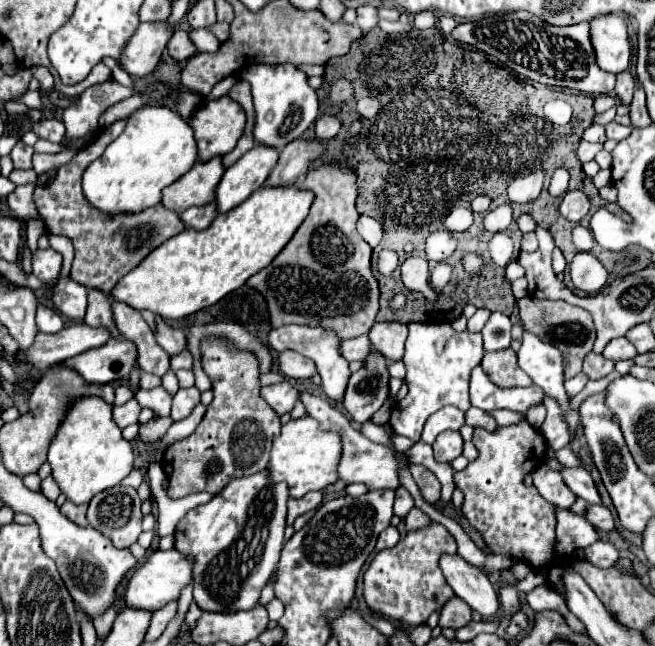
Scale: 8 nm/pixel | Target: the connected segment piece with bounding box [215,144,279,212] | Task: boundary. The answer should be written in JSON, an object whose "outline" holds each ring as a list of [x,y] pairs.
{"outline":[[[255,144],[253,150],[249,150],[233,166],[229,166],[215,194],[219,212],[229,212],[245,198],[249,198],[257,188],[261,188],[269,178],[273,166],[277,164],[277,158],[279,150],[275,150],[273,146]]]}

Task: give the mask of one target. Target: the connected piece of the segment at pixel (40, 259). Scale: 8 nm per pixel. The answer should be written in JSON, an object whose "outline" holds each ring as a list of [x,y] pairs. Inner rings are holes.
{"outline":[[[53,248],[33,254],[33,274],[47,286],[55,286],[61,274],[61,254]]]}

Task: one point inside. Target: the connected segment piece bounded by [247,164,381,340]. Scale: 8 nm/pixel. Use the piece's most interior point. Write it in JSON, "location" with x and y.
{"location":[323,278]}

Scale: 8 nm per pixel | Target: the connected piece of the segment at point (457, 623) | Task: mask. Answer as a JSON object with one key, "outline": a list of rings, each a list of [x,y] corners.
{"outline":[[[451,598],[445,606],[443,606],[443,610],[441,610],[441,618],[439,618],[439,626],[441,628],[453,628],[453,630],[457,630],[457,628],[461,628],[461,626],[465,626],[465,624],[469,624],[469,620],[471,620],[471,608],[465,604],[465,602],[461,602],[461,598]]]}

